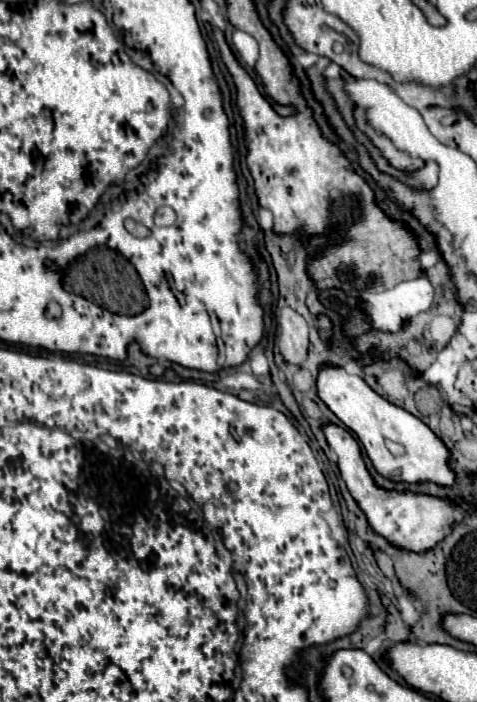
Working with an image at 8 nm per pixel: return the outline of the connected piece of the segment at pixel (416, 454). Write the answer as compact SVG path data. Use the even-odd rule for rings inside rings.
M323 368L317 378L319 398L339 416L339 420L359 438L367 456L371 458L377 472L389 480L405 480L405 482L423 482L433 480L443 486L451 486L455 476L453 470L447 468L447 448L443 442L413 414L407 410L393 406L385 398L381 398L375 390L371 390L361 376L347 374L343 368ZM385 440L393 440L403 444L405 452L395 456L387 450Z

